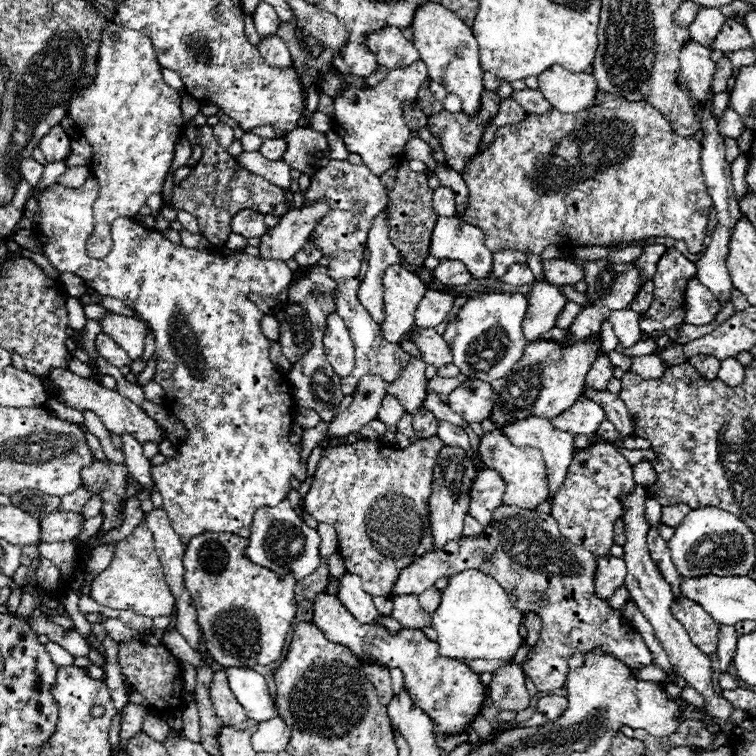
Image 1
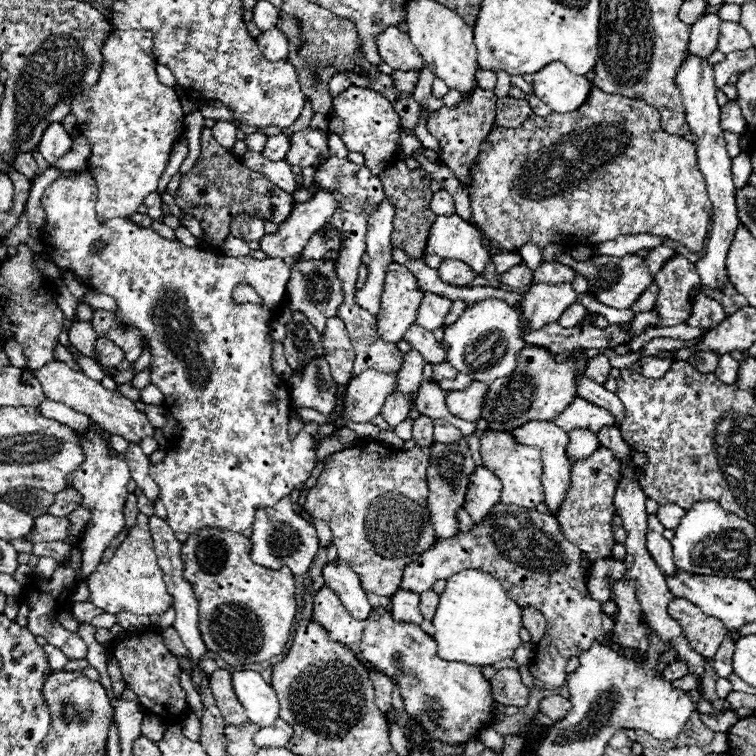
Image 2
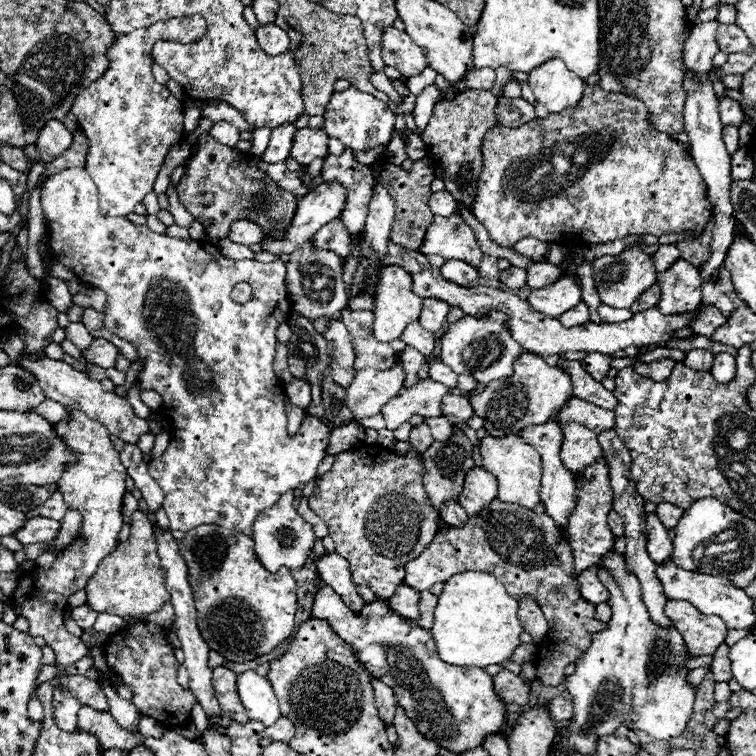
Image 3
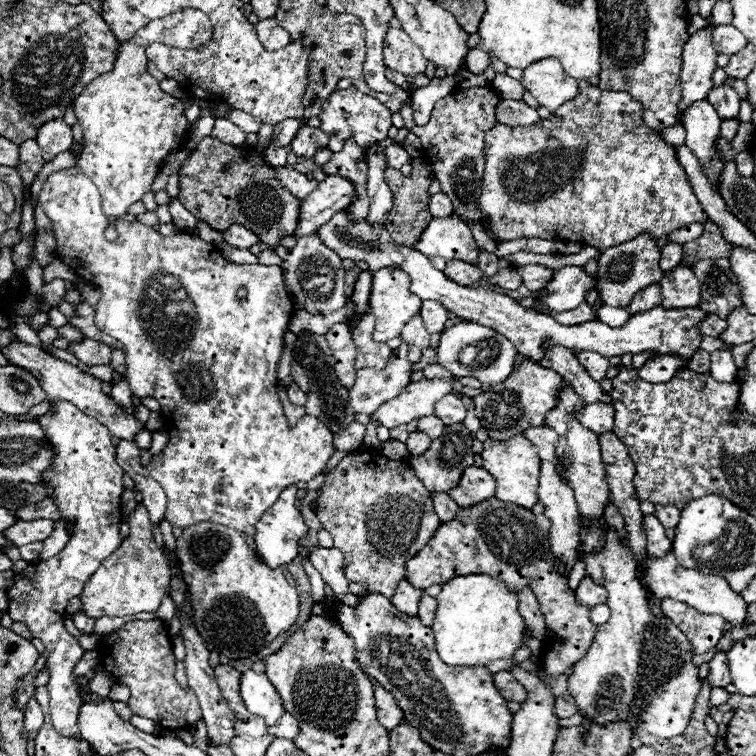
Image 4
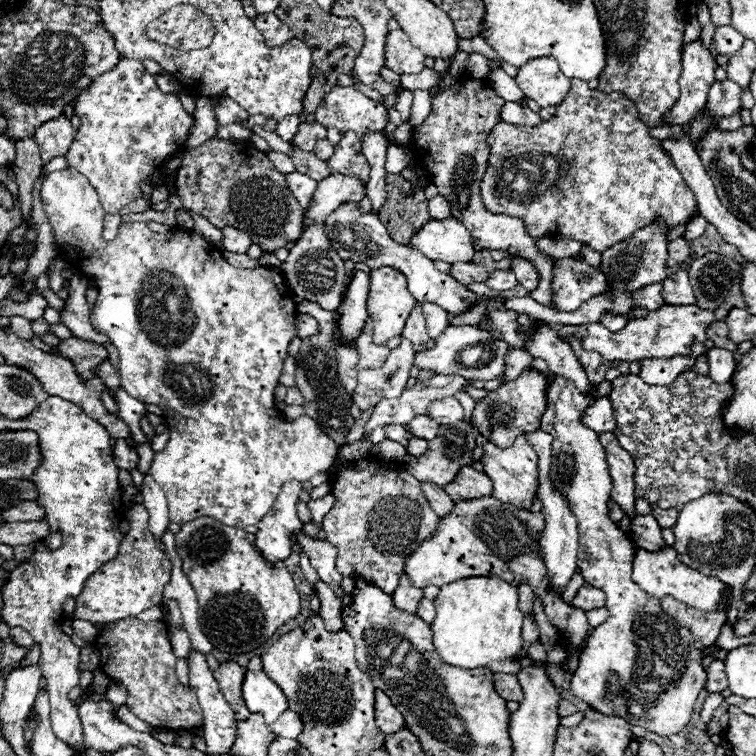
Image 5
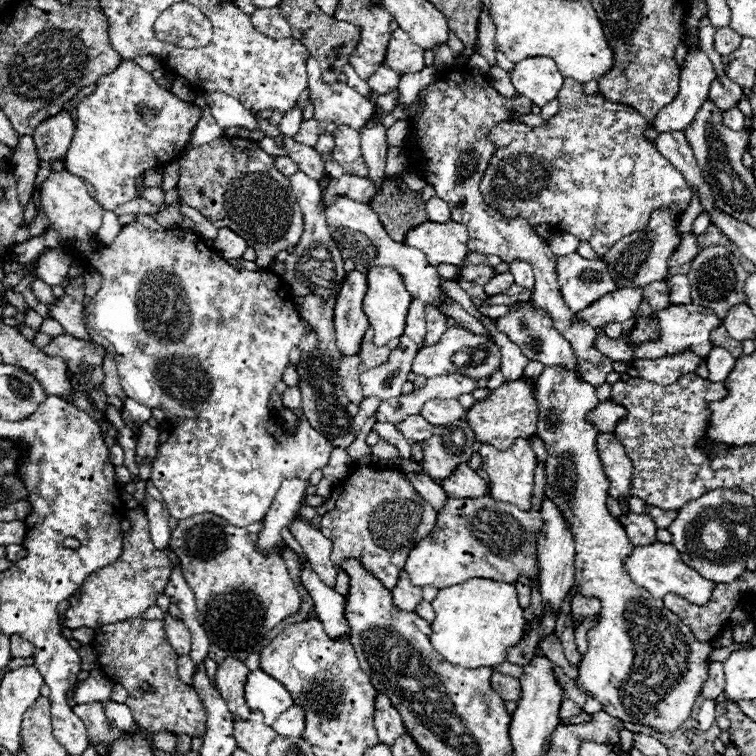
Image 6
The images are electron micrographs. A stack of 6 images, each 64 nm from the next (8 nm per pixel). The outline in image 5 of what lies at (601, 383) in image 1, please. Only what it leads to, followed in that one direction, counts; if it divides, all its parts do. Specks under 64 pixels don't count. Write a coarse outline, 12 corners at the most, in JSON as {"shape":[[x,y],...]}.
{"shape":[[570,340],[588,380],[604,380],[610,362],[598,352],[582,350],[580,340]]}

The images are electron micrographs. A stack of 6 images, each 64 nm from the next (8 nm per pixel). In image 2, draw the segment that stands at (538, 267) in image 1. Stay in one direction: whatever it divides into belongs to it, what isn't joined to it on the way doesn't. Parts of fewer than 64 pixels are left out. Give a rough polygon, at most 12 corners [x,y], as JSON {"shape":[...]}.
{"shape":[[532,242],[524,244],[520,256],[528,268],[542,264],[542,250]]}

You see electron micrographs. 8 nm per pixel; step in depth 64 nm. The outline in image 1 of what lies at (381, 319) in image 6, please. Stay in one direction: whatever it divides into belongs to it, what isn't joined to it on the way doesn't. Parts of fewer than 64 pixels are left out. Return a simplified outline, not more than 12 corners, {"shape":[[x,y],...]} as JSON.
{"shape":[[400,264],[382,280],[382,336],[398,342],[414,326],[428,290]]}

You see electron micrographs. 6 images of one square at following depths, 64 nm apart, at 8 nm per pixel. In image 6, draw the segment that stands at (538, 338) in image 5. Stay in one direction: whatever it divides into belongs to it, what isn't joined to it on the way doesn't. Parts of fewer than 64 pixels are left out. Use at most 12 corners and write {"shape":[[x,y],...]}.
{"shape":[[530,304],[496,326],[530,358],[582,380],[566,338]]}

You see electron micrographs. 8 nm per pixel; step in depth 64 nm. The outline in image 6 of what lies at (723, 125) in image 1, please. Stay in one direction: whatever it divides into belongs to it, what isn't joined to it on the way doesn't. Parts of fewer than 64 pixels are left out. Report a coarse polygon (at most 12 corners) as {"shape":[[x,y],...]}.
{"shape":[[728,76],[716,78],[708,98],[726,112],[742,98]]}

